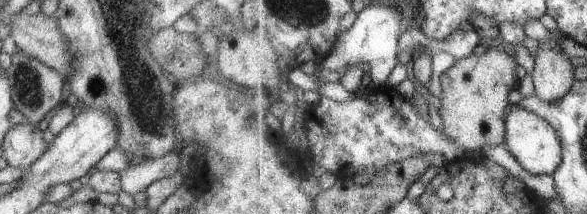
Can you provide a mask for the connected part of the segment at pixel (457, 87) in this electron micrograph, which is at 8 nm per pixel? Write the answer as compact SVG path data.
M490 47L483 54L474 53L441 75L444 98L440 115L445 122L443 132L467 152L486 151L507 143L507 112L512 106L510 95L519 87L516 76L518 62L503 47Z

